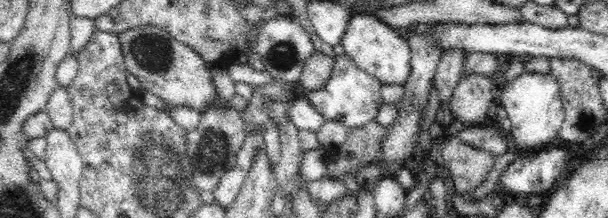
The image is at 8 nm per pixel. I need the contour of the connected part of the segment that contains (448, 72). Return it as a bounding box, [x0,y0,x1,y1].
[434,50,467,107]

